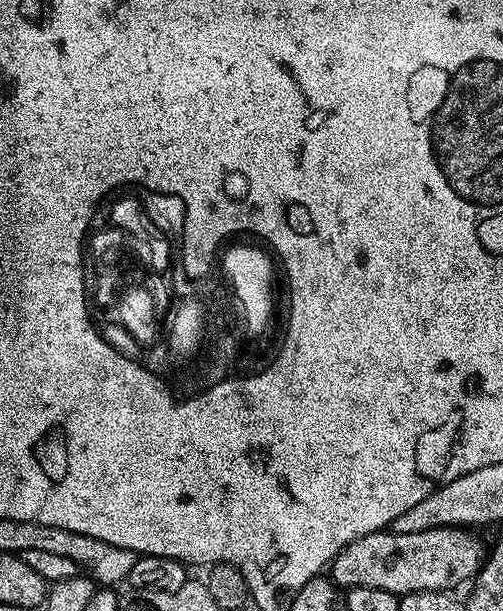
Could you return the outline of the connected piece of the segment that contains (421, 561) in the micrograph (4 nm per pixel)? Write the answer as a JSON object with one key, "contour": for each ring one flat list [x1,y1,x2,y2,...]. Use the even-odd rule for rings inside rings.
{"contour":[[460,527,423,530,419,534,399,534,392,530,376,532,375,534,367,534,363,538,359,538,355,542,348,544,348,546,345,547,336,558,334,558,331,565,331,579,333,583,342,590,358,588,359,586,375,586,375,590,387,590,388,592,404,594,406,592,443,592,446,590,456,589,456,584,461,584,464,580,466,580,466,582,472,581,474,577,476,577,477,573,481,571,481,565,484,564,487,559,487,544,485,548,484,542,481,541,479,537,472,536,469,532,472,531,466,530,464,527]]}

